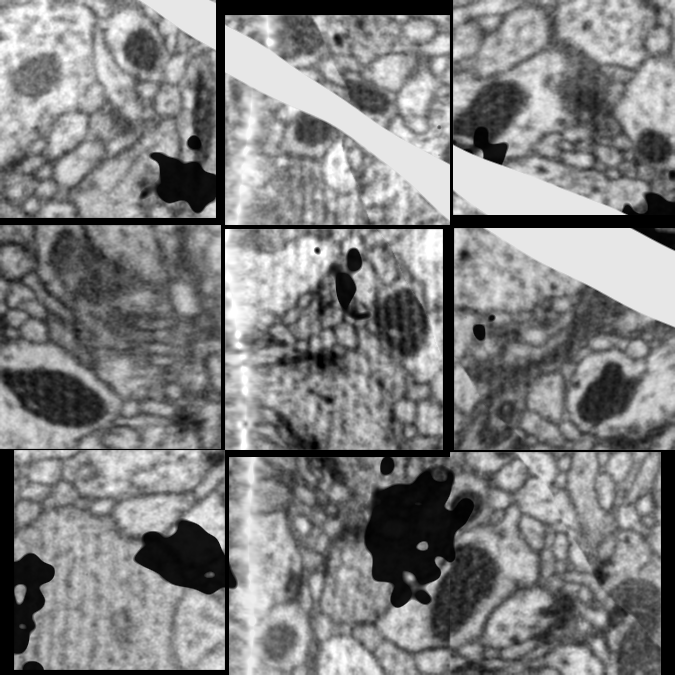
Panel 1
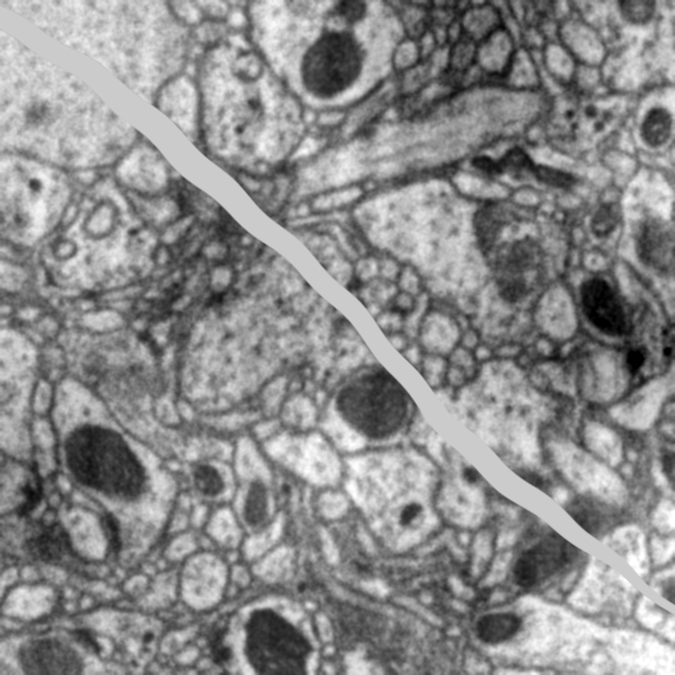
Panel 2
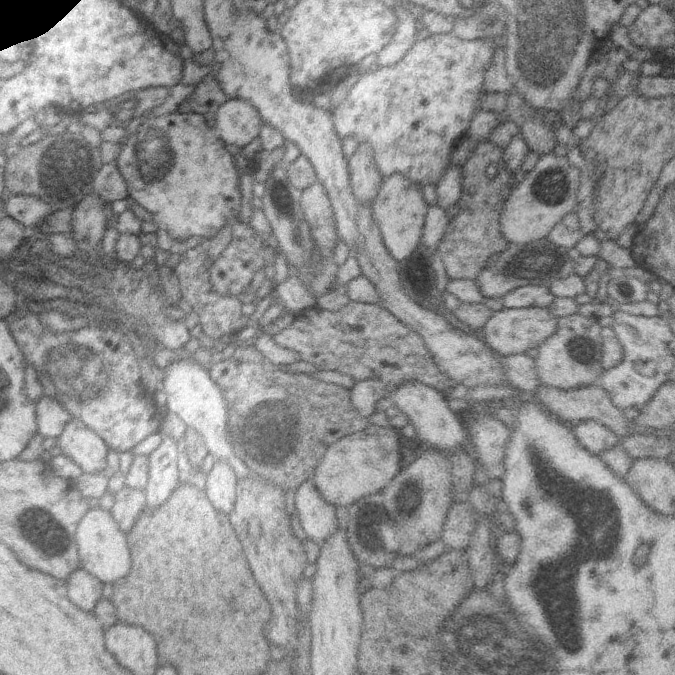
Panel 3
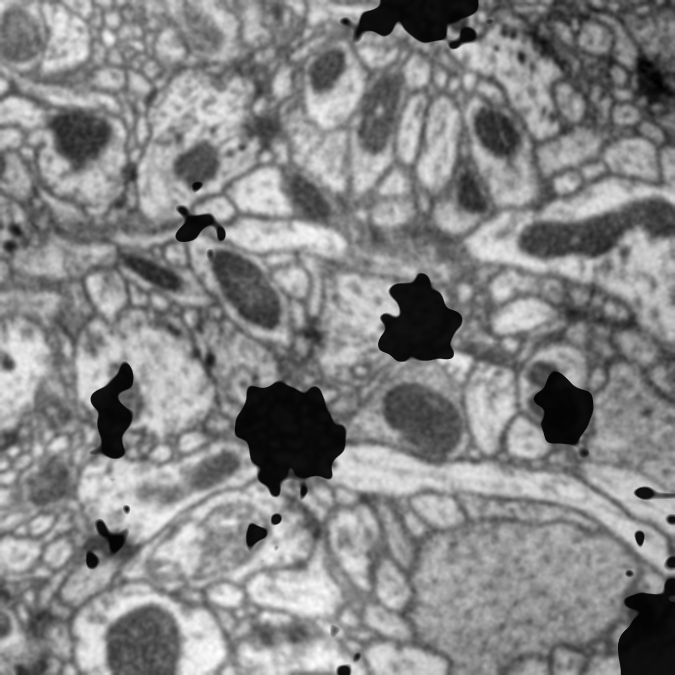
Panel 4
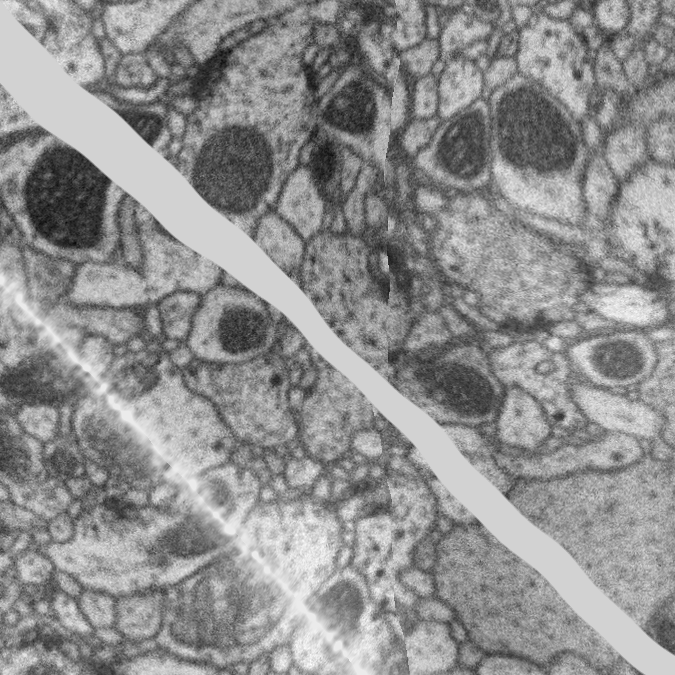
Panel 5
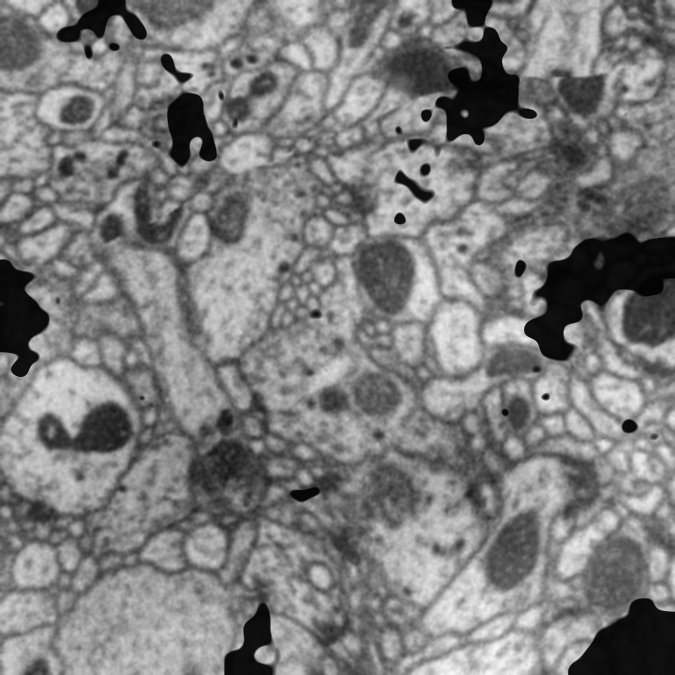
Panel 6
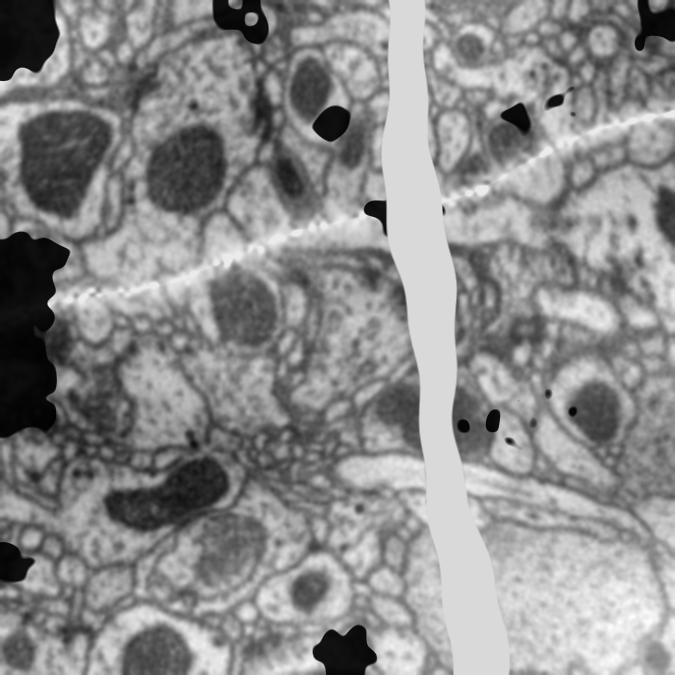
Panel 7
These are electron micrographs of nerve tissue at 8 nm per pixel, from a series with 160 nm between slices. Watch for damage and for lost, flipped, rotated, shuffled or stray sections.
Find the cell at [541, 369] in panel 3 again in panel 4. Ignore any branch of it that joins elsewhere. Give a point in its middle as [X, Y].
[501, 144]

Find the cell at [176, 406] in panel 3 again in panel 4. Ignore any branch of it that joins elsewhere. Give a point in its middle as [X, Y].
[386, 470]

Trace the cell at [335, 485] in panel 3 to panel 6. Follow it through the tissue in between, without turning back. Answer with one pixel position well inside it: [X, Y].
[205, 548]

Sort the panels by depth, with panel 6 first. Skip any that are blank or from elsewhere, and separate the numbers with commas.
6, 2, 1, 5, 7, 4, 3

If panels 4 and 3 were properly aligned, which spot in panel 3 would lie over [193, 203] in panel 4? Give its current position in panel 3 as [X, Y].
[358, 172]

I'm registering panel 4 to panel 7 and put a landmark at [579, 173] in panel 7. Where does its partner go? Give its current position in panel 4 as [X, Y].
[574, 185]

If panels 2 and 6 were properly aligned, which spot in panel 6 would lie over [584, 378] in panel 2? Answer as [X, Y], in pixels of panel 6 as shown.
[314, 106]

